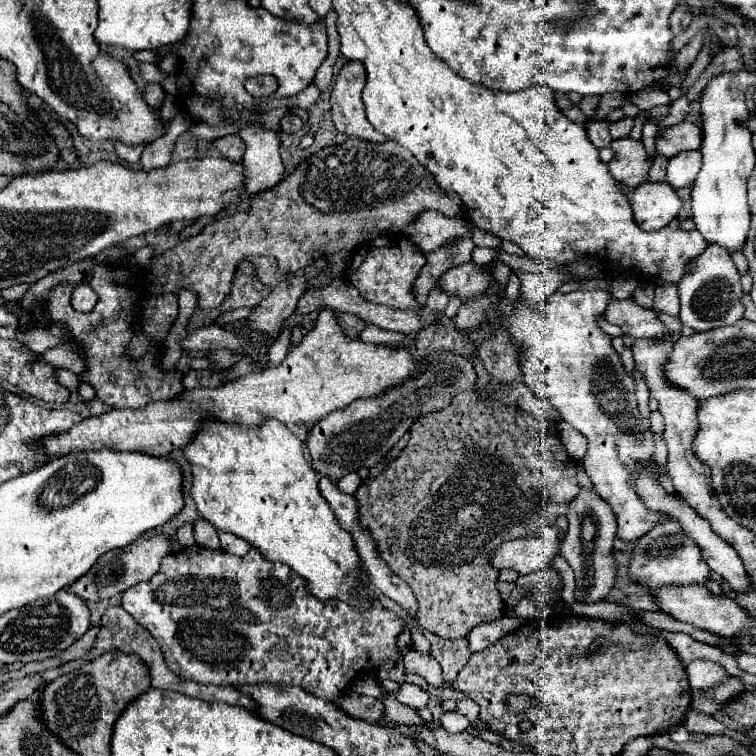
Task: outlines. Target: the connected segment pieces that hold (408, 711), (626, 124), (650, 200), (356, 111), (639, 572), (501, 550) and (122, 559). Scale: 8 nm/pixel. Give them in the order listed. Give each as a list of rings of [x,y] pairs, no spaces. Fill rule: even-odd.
[[[385,694],[385,698],[383,698],[383,704],[385,704],[385,708],[387,708],[387,716],[393,720],[393,722],[403,722],[403,724],[421,724],[421,722],[425,722],[423,718],[419,718],[417,716],[417,712],[413,710],[413,708],[409,708],[409,706],[405,706],[405,704],[399,704],[393,696],[389,696],[389,694]]]
[[[627,116],[621,118],[621,120],[617,120],[617,122],[611,122],[611,126],[609,126],[613,138],[625,138],[625,136],[629,136],[631,128],[633,128],[633,118],[627,118]]]
[[[643,182],[631,192],[631,206],[639,228],[661,230],[679,214],[681,200],[667,182]]]
[[[347,62],[339,72],[331,92],[331,114],[337,132],[371,142],[383,142],[387,136],[377,132],[365,118],[361,92],[365,88],[365,68],[359,62]]]
[[[671,520],[657,524],[651,532],[647,532],[643,536],[643,540],[639,540],[639,544],[633,550],[629,570],[631,570],[631,578],[637,580],[647,590],[655,590],[661,586],[673,586],[673,584],[681,584],[681,586],[683,584],[685,586],[687,584],[703,584],[711,578],[711,568],[703,560],[695,540],[691,540],[679,528],[679,524],[671,522]],[[643,548],[645,548],[645,554],[643,554]]]
[[[557,526],[543,528],[533,536],[511,540],[495,548],[495,552],[491,554],[491,566],[497,570],[511,568],[519,574],[531,574],[551,564],[559,548],[561,542],[557,536]]]
[[[163,536],[137,538],[133,544],[129,544],[129,548],[111,550],[105,556],[101,556],[97,560],[97,564],[87,574],[83,574],[79,580],[75,580],[67,590],[71,594],[77,594],[85,602],[113,598],[143,580],[151,580],[151,576],[155,576],[155,572],[159,572],[159,564],[161,564],[163,556],[167,556],[169,552],[171,552],[171,542],[165,540]]]

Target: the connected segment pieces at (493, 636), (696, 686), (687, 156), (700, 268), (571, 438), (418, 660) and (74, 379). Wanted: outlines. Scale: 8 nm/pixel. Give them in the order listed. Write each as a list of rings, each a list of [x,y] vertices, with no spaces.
[[[503,616],[501,620],[495,620],[493,624],[479,624],[479,628],[473,628],[469,632],[469,636],[467,636],[469,650],[471,652],[485,650],[487,646],[491,646],[499,638],[503,638],[507,632],[513,632],[521,622],[523,622],[523,618],[507,618],[507,616]]]
[[[695,660],[687,664],[685,670],[687,670],[689,684],[693,690],[711,690],[729,678],[727,670],[721,664],[709,662],[709,660]]]
[[[681,152],[669,160],[667,182],[673,188],[683,188],[693,184],[701,168],[701,152]]]
[[[709,244],[707,250],[689,264],[687,274],[677,284],[681,298],[681,322],[693,328],[695,332],[707,332],[719,326],[731,326],[741,320],[745,306],[741,302],[743,290],[739,278],[741,276],[729,252],[725,252],[725,248],[719,248],[717,244]]]
[[[563,426],[559,434],[561,434],[561,442],[567,448],[569,456],[573,460],[581,460],[585,456],[585,450],[587,450],[587,438],[571,426]]]
[[[409,648],[403,662],[405,662],[405,670],[411,670],[411,672],[423,676],[433,686],[443,686],[439,664],[431,656],[421,656],[421,654],[417,654],[415,650]]]
[[[57,370],[57,380],[61,386],[65,386],[69,390],[75,390],[79,386],[79,376],[71,370]]]

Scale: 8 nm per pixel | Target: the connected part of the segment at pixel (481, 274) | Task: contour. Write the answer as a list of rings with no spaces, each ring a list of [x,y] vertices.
[[[473,260],[447,270],[441,276],[441,284],[449,296],[459,296],[463,302],[471,300],[477,292],[483,292],[491,284],[491,266],[479,266]]]

